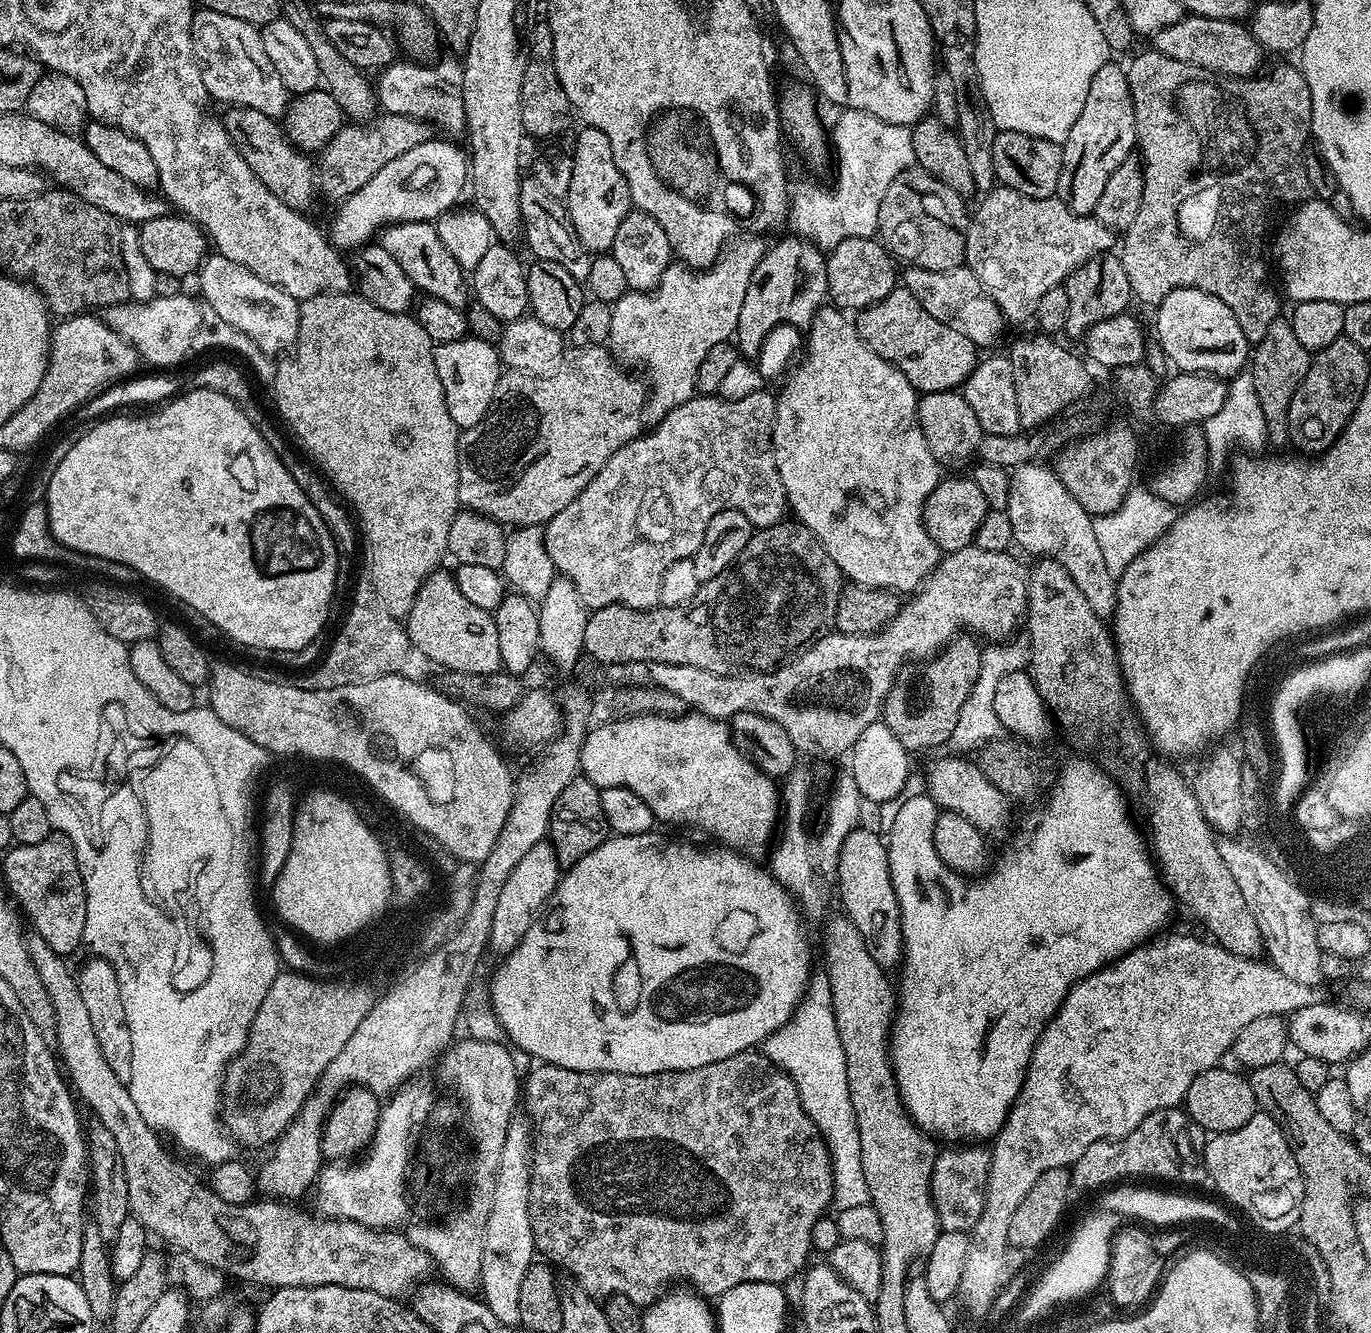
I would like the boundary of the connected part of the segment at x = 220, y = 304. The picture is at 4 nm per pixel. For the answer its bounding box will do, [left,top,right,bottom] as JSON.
[197,252,300,356]

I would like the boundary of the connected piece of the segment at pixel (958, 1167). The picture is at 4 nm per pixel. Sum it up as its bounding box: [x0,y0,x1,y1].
[931,1144,991,1232]

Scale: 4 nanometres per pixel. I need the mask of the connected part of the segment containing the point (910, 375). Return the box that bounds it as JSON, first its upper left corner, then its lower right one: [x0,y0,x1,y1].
[854,286,978,393]

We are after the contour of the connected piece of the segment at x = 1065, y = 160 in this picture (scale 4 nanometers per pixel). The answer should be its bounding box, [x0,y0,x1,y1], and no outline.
[1056,62,1137,215]

